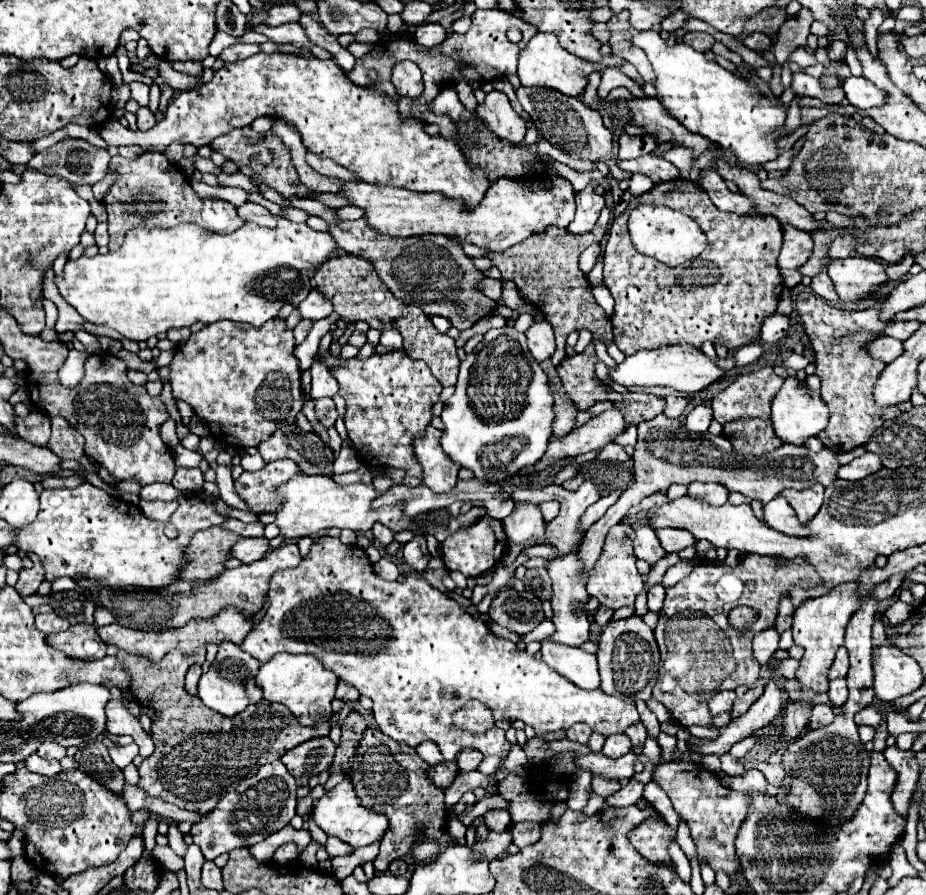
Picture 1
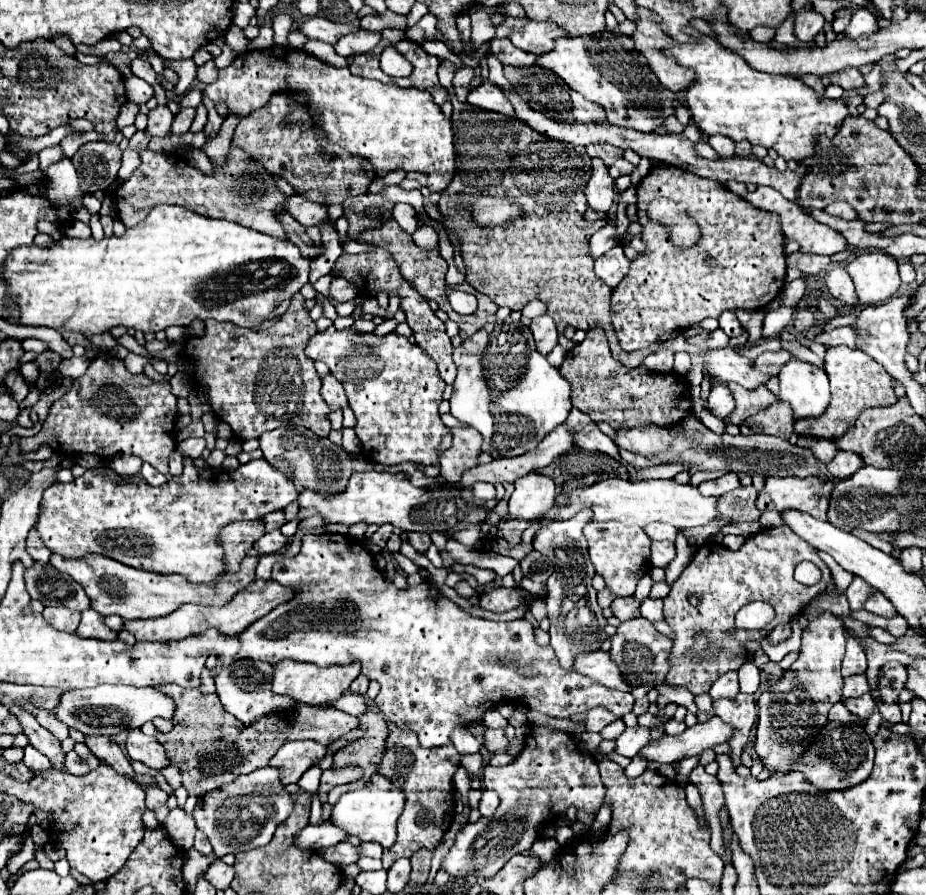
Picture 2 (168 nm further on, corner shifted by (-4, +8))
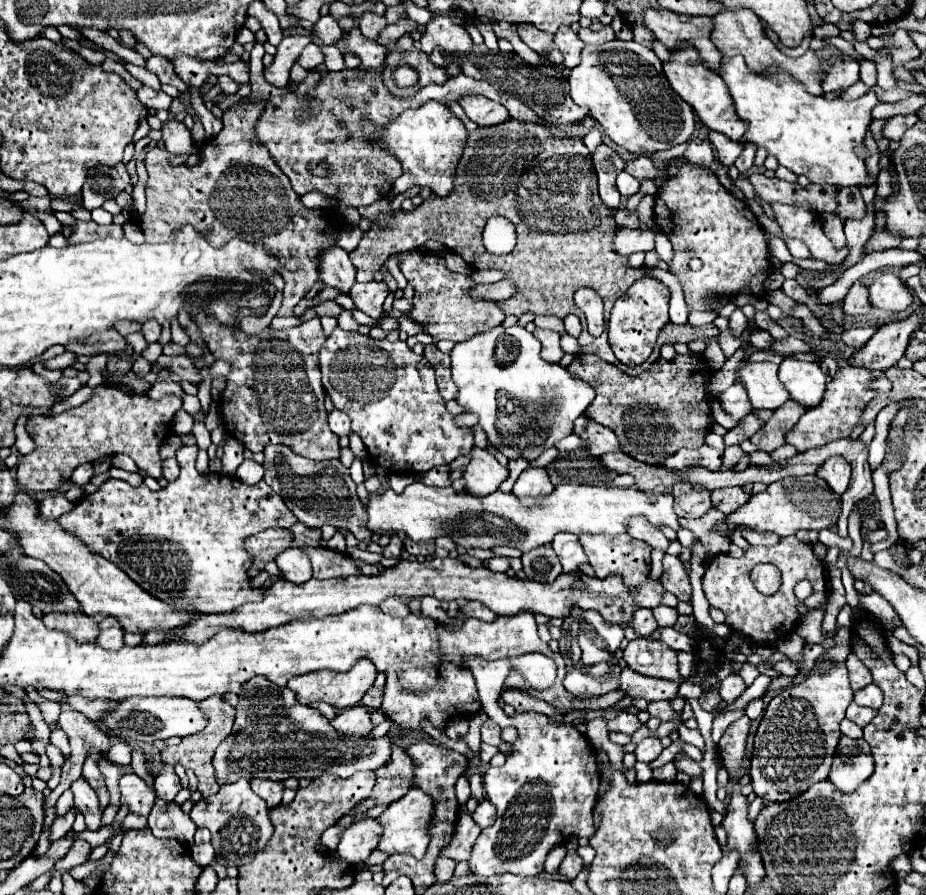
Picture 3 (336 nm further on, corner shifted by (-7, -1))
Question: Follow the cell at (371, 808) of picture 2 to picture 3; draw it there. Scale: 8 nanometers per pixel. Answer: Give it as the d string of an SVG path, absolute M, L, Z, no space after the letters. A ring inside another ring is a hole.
M411 789L405 797L401 797L399 801L391 803L389 809L379 815L379 821L383 823L383 839L379 841L379 847L381 851L393 855L393 853L409 853L417 859L423 859L425 851L427 851L427 845L431 841L431 835L429 835L429 821L431 821L431 815L433 815L433 799L431 795L423 793L421 789Z

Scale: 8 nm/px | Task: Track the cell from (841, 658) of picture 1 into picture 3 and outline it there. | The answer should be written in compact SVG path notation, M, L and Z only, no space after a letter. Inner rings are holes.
M853 653L847 657L845 665L847 665L847 671L849 671L849 679L851 679L851 689L853 691L859 691L859 689L867 687L869 683L873 683L871 671Z

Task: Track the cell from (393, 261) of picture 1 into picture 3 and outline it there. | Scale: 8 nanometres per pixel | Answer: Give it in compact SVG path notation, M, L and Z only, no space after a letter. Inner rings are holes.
M407 251L399 255L399 261L401 261L401 271L405 279L415 287L411 317L417 323L421 323L435 341L449 339L453 343L459 343L463 339L469 339L471 335L477 335L479 331L487 331L503 323L505 313L499 309L499 305L495 301L471 299L469 289L475 287L473 279L469 275L459 275L449 271L441 255Z

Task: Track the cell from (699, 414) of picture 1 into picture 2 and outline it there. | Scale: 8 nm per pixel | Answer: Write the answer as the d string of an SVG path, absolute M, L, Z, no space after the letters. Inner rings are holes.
M716 384L708 396L708 410L716 416L716 418L726 418L732 410L734 410L734 402L732 402L732 394L724 384Z

